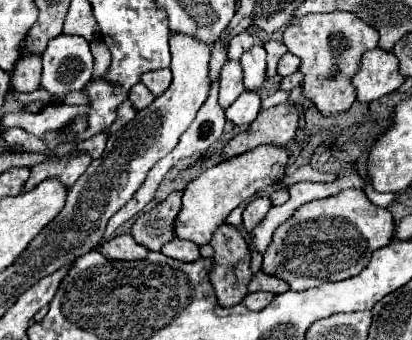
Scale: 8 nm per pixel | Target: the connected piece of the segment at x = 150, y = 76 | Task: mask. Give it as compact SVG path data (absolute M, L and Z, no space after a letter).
M162 68L162 70L152 70L146 72L142 76L142 84L146 84L154 96L160 96L170 84L172 84L172 72L170 68Z

